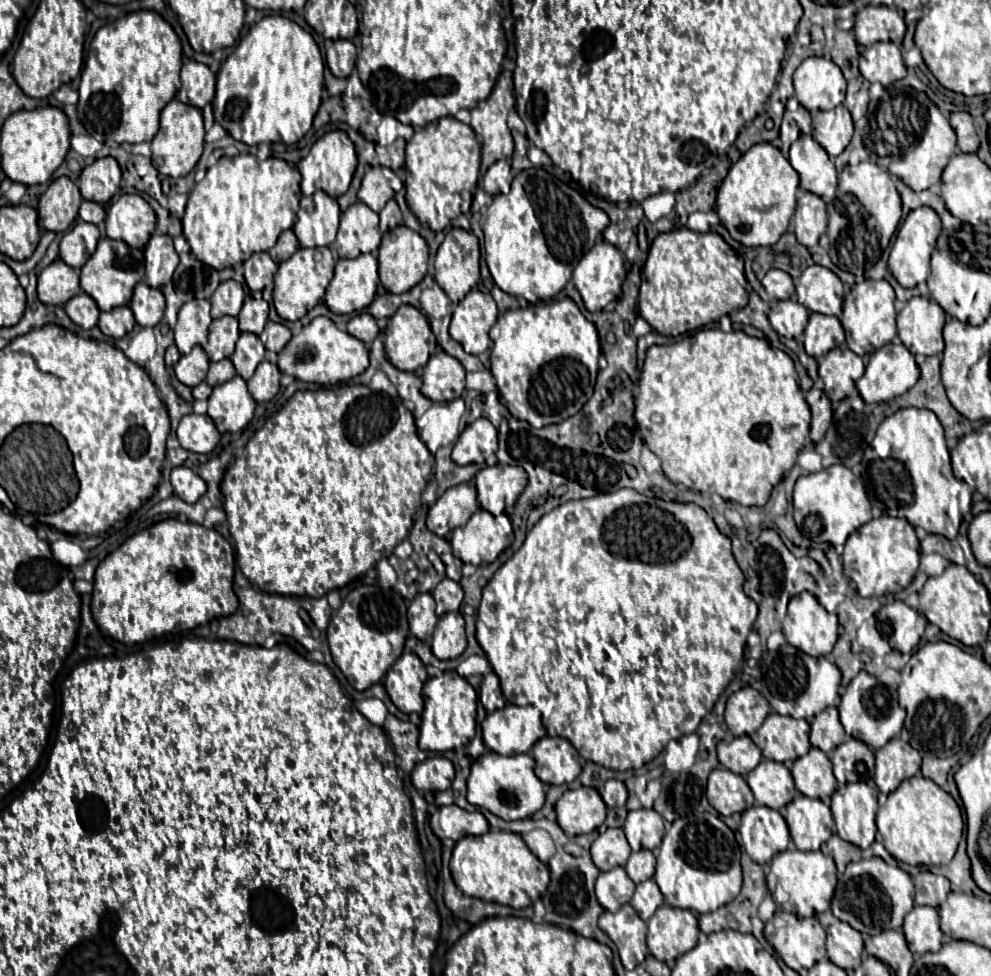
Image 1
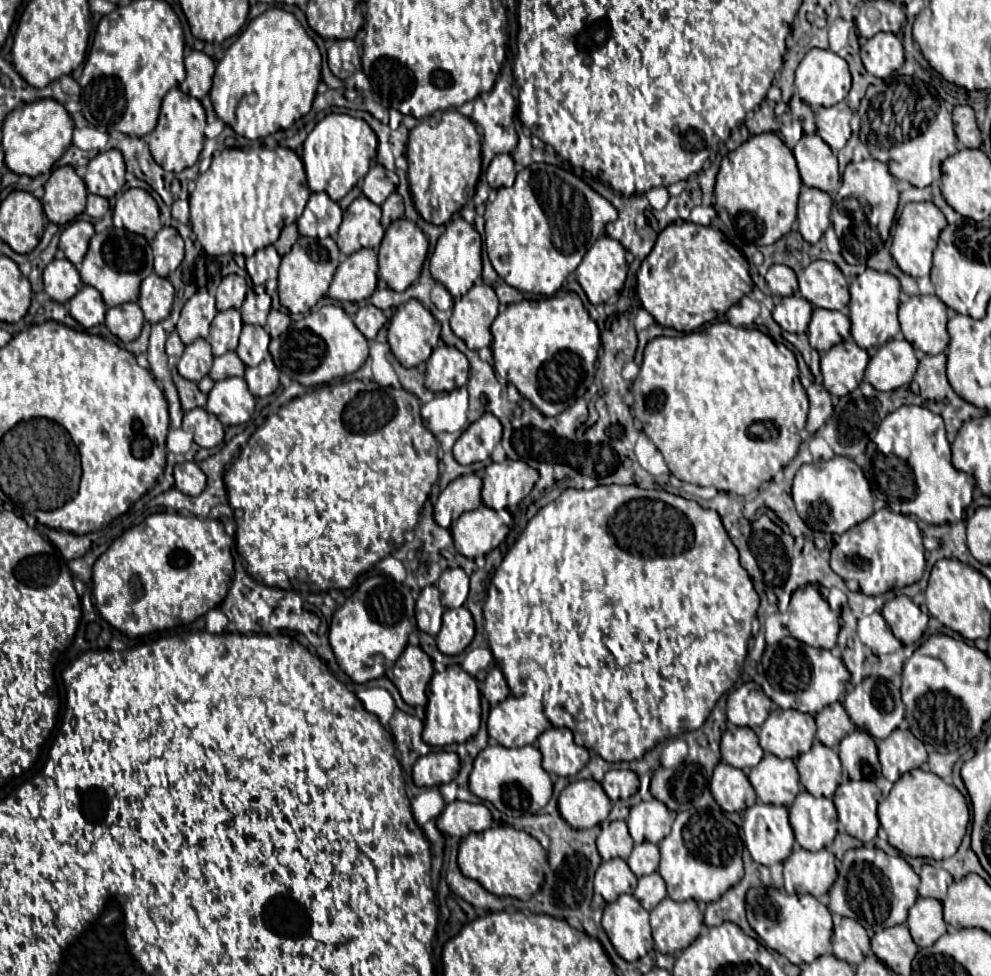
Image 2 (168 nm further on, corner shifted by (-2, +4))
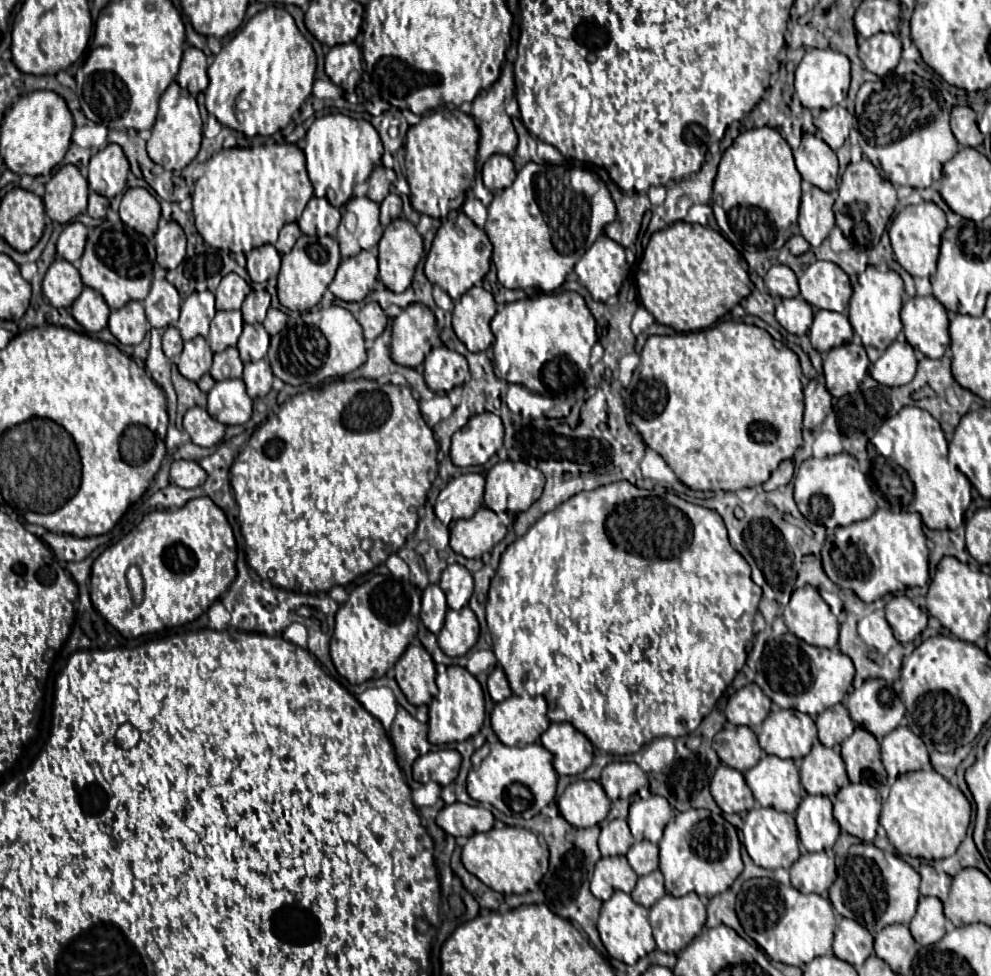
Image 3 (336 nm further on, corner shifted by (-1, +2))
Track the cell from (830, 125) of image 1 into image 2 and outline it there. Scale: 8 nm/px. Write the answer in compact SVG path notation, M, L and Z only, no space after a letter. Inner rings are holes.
M845 101L833 107L821 107L815 115L817 135L837 153L851 137L851 109Z

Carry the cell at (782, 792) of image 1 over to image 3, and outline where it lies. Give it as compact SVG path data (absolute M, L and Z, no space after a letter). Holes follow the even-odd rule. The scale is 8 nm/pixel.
M764 755L744 777L762 807L774 807L784 813L794 813L798 809L802 785L798 767L792 759Z

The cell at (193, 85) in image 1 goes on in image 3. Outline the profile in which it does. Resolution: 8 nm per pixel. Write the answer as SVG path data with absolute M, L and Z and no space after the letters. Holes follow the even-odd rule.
M186 47L176 81L180 83L180 87L188 89L192 95L198 95L200 91L208 87L206 67L208 67L206 55L196 47Z

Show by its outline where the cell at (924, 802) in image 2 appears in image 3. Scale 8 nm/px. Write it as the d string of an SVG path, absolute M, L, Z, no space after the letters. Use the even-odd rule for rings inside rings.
M912 771L900 775L890 787L890 795L882 805L880 825L886 829L890 843L900 855L924 857L924 859L944 859L954 855L958 845L966 837L970 823L970 801L966 805L964 793L950 785L936 771Z

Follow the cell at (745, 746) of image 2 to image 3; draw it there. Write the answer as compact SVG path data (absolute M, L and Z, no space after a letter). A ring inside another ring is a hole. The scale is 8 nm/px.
M730 723L718 733L714 749L722 763L742 773L754 767L762 753L758 739L750 727L734 727ZM718 741L726 741L726 745L720 745Z

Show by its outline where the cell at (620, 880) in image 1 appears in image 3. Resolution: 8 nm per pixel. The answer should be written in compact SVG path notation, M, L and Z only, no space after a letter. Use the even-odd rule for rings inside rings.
M624 855L602 857L596 863L596 869L590 881L590 891L596 899L606 901L618 889L624 893L630 893L636 881L638 881L638 875L632 871Z

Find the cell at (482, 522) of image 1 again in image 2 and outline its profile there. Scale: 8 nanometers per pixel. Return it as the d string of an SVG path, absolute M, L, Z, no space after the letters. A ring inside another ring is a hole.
M481 505L479 509L467 511L451 525L451 535L453 535L453 541L455 541L455 549L469 559L473 559L477 555L485 555L485 553L493 551L495 547L499 547L503 543L503 539L510 532L512 522L512 515L506 509L493 511L485 505Z

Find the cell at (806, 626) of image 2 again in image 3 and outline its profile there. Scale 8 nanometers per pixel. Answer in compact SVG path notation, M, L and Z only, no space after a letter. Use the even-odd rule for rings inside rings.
M810 585L796 589L784 611L786 627L802 641L832 649L838 645L838 619Z

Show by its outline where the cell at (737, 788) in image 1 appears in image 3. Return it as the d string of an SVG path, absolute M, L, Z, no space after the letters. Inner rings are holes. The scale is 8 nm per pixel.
M720 765L716 769L710 783L710 793L724 813L744 813L756 805L744 775L728 765Z

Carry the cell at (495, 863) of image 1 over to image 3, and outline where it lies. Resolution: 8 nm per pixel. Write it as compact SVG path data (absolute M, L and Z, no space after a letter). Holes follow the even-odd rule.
M494 827L488 833L472 835L462 847L462 863L472 875L478 875L482 883L504 895L534 889L548 871L548 855L538 837L532 831L518 827Z

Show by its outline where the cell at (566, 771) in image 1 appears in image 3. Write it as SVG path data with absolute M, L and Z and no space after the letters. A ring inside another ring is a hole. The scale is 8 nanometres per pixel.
M552 723L540 741L554 755L558 775L580 775L592 763L594 745L570 723Z

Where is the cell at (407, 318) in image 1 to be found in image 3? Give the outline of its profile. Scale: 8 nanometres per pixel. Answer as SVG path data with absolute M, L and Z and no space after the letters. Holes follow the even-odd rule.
M408 305L392 325L390 353L398 365L416 367L442 341L434 313L426 305Z

